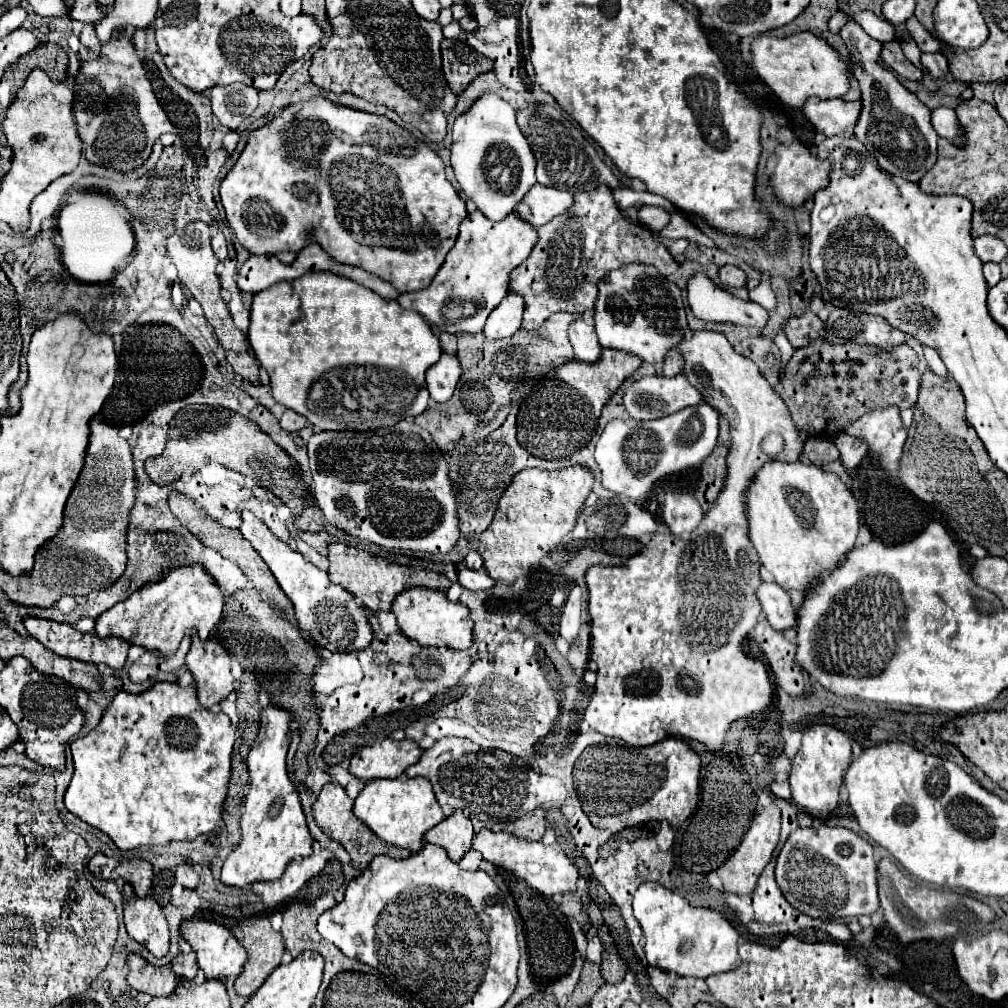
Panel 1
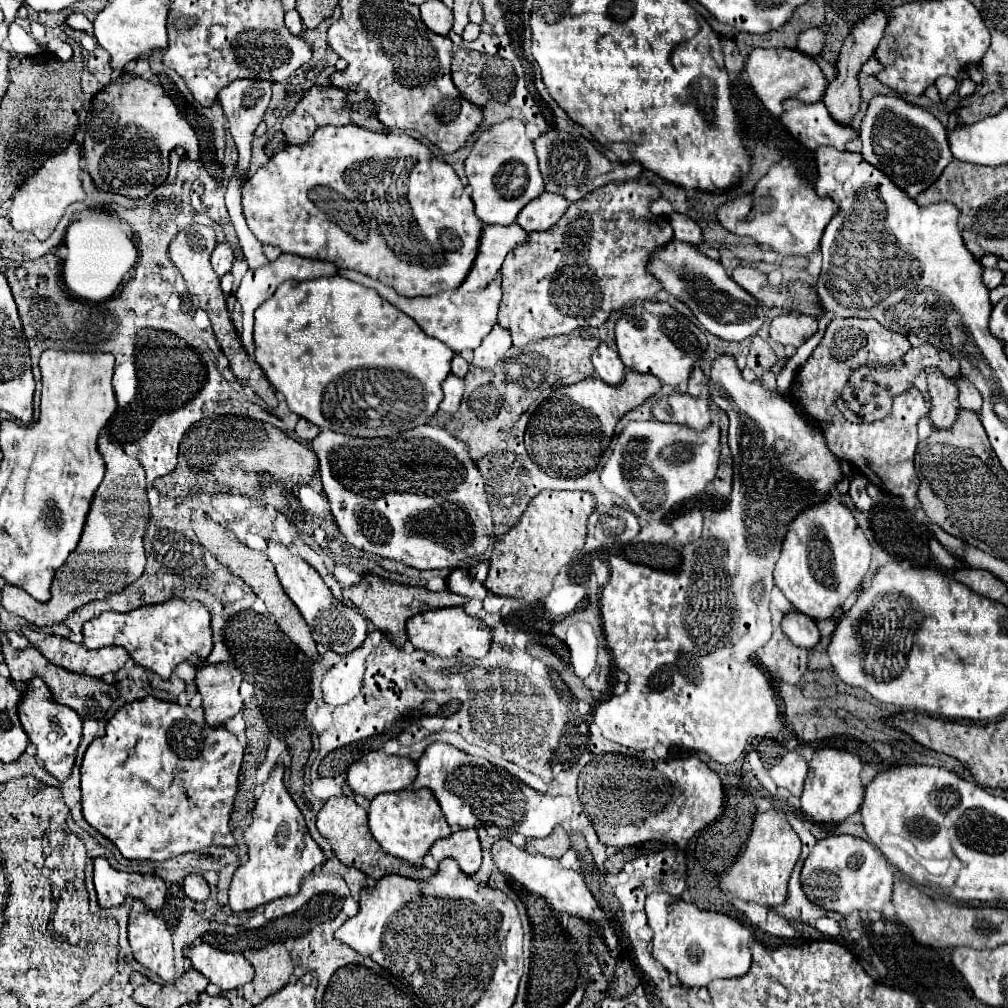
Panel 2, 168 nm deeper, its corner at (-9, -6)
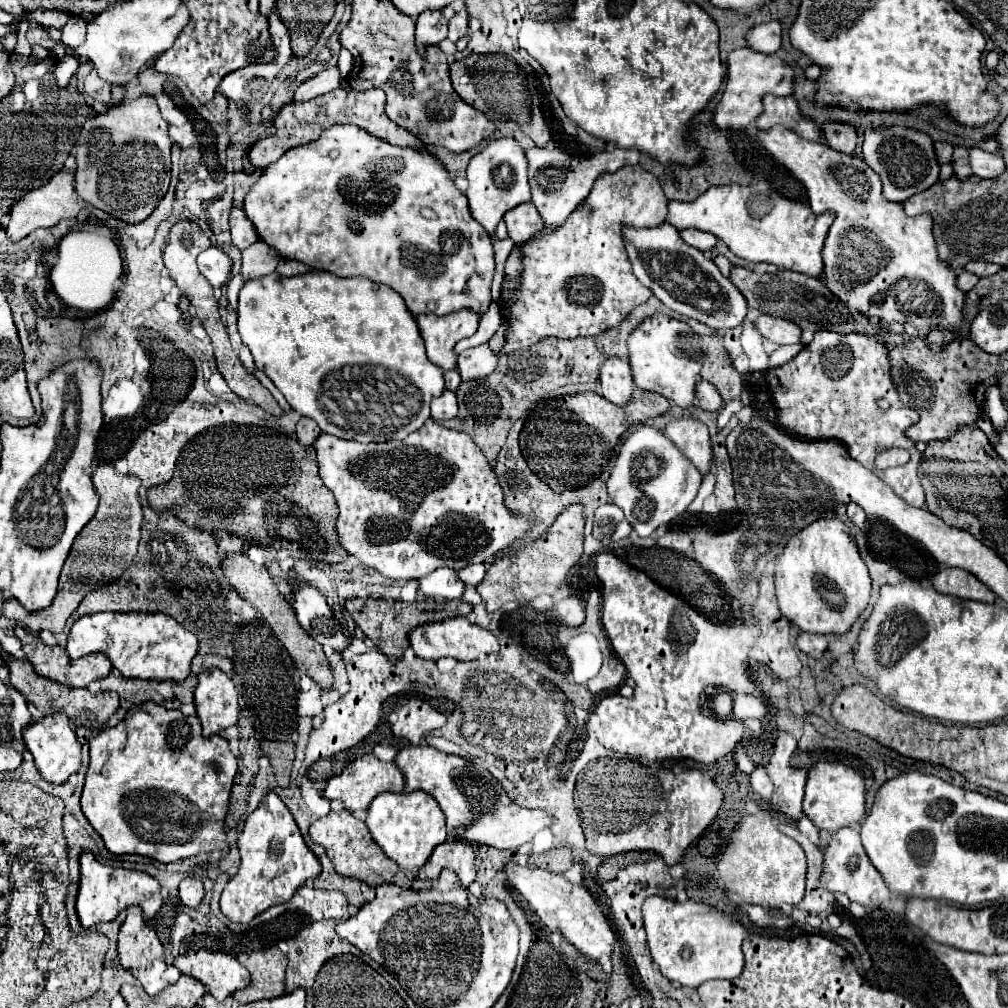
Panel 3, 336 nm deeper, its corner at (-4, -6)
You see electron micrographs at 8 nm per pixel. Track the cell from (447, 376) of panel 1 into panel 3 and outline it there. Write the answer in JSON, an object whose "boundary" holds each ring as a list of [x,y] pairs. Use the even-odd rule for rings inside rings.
{"boundary":[[[444,390],[442,396],[434,398],[432,400],[432,406],[430,406],[430,414],[434,420],[450,420],[456,416],[456,396],[450,392],[450,390]]]}

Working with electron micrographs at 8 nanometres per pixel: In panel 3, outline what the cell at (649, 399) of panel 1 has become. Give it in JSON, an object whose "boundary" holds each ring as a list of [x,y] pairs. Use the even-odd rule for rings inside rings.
{"boundary":[[[680,418],[672,420],[664,434],[678,446],[678,450],[698,468],[702,476],[710,472],[712,466],[712,442],[708,428],[700,420]]]}

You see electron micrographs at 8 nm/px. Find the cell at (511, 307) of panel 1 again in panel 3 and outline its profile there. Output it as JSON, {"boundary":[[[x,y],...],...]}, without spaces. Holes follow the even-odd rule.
{"boundary":[[[486,344],[468,348],[458,356],[458,372],[464,382],[478,380],[492,374],[496,364],[498,364],[498,358],[494,356],[494,352],[490,352],[490,348],[486,348]]]}

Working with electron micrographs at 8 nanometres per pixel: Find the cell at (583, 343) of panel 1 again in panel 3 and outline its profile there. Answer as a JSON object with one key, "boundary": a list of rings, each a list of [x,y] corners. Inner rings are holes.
{"boundary":[[[610,358],[600,368],[600,394],[616,406],[626,406],[632,400],[634,378],[628,362]]]}

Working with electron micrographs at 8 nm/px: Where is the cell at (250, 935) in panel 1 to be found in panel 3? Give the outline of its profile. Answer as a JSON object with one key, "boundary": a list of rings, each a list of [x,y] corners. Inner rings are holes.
{"boundary":[[[278,946],[260,952],[242,952],[238,954],[238,962],[252,974],[252,982],[244,990],[234,992],[234,998],[240,1004],[278,998],[284,994],[286,956]]]}

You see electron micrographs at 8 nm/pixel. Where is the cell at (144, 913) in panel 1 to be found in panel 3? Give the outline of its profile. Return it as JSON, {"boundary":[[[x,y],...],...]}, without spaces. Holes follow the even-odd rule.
{"boundary":[[[140,908],[126,910],[126,920],[118,932],[118,958],[120,958],[120,964],[128,972],[132,972],[132,976],[138,978],[138,982],[142,984],[142,988],[146,990],[148,996],[156,996],[160,990],[164,990],[168,986],[168,980],[164,976],[164,972],[166,972],[164,946],[158,940],[156,932],[144,922]]]}

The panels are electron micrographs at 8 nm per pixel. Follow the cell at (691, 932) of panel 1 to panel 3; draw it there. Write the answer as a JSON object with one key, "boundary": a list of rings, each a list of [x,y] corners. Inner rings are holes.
{"boundary":[[[662,896],[646,898],[642,914],[652,960],[668,980],[698,988],[706,980],[738,978],[742,974],[745,960],[740,946],[746,937],[746,929],[736,918],[722,914],[708,904],[692,900],[676,902]]]}

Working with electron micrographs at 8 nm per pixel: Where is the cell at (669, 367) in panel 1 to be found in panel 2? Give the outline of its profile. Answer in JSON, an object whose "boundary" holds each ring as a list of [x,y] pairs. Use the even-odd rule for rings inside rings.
{"boundary":[[[695,366],[693,372],[691,372],[691,376],[689,376],[689,388],[687,388],[687,392],[693,394],[693,396],[699,396],[705,390],[705,384],[707,384],[705,374],[701,372],[699,366]]]}

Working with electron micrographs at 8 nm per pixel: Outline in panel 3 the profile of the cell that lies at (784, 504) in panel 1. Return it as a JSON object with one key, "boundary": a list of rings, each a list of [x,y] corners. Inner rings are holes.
{"boundary":[[[822,518],[814,524],[806,526],[798,534],[794,534],[782,556],[778,556],[776,568],[776,592],[778,592],[778,604],[782,614],[800,630],[810,634],[846,634],[852,630],[854,622],[860,618],[864,608],[870,602],[870,576],[868,568],[862,562],[858,548],[848,534],[848,526],[840,522],[838,518]]]}

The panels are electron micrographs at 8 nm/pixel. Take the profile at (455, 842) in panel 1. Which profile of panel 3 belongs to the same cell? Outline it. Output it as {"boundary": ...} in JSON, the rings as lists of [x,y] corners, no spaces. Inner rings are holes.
{"boundary":[[[444,842],[436,848],[430,864],[426,864],[426,878],[436,880],[444,868],[454,870],[462,886],[470,886],[476,880],[476,854],[470,844]]]}

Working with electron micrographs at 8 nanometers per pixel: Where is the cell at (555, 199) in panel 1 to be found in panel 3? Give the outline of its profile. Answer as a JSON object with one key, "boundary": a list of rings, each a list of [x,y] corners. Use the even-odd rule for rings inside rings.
{"boundary":[[[532,202],[520,204],[516,208],[512,208],[510,212],[506,212],[504,216],[506,228],[508,228],[508,236],[512,242],[526,242],[532,236],[536,236],[542,230],[542,218],[538,216],[538,210],[534,208]]]}

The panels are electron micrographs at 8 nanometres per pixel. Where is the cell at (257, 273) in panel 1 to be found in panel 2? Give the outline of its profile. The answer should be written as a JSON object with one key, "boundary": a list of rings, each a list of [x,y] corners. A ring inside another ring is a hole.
{"boundary":[[[281,254],[277,260],[255,268],[255,270],[247,270],[247,274],[243,276],[239,290],[237,290],[237,300],[243,306],[243,333],[241,339],[244,344],[249,345],[253,341],[253,326],[255,308],[259,308],[267,298],[273,296],[275,288],[283,282],[283,280],[315,280],[315,278],[333,278],[339,276],[339,268],[333,262],[325,262],[325,260],[311,260],[311,258],[301,258],[301,256],[293,256],[293,254]]]}

